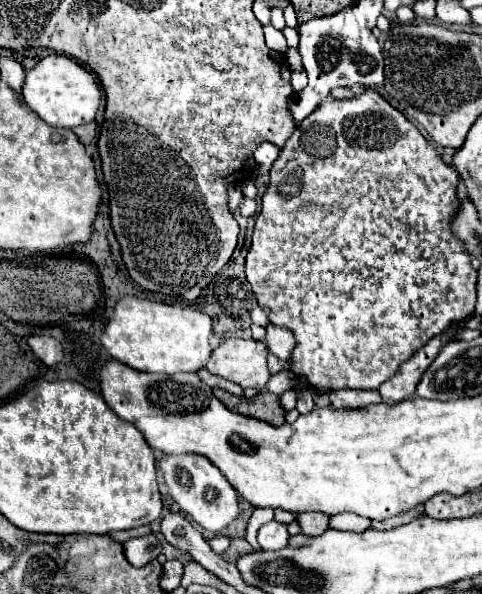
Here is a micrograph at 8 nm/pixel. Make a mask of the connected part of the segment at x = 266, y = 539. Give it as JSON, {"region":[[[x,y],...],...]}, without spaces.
{"region":[[[270,521],[266,525],[260,527],[258,531],[258,543],[264,551],[276,551],[276,549],[284,549],[288,545],[288,529],[284,523],[278,521]]]}

